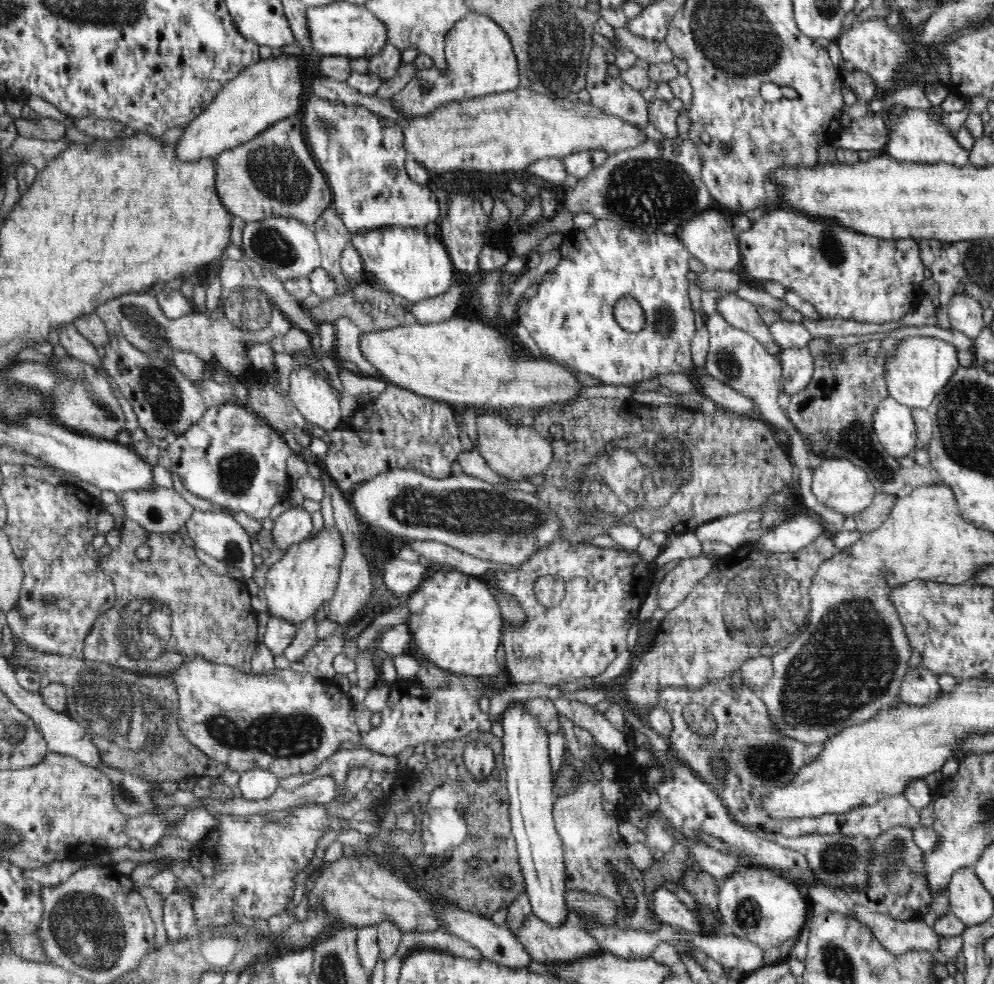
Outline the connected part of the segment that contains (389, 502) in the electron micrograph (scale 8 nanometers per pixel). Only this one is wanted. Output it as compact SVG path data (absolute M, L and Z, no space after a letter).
M394 469L360 482L349 497L356 515L370 527L378 526L401 538L444 543L476 558L500 564L526 562L536 550L560 539L562 530L556 513L547 509L546 503L536 494L510 489L502 483L492 484L466 474L439 479L430 478L416 469Z

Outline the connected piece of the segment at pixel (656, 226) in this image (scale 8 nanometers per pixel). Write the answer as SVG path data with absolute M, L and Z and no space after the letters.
M690 138L648 139L638 148L614 153L602 167L590 172L578 181L573 189L566 189L566 200L560 209L571 213L589 213L595 219L618 222L622 227L640 233L664 233L676 235L678 230L690 220L710 208L712 195L702 179L702 155Z

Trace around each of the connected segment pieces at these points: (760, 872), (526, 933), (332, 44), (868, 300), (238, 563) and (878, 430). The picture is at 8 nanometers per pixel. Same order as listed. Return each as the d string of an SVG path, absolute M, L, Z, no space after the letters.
M749 866L719 883L719 912L723 916L725 932L748 939L760 949L783 947L788 938L805 930L809 914L804 891L788 877L762 866Z
M534 914L526 917L523 923L511 933L523 944L525 951L531 956L531 960L540 962L540 964L569 963L586 955L604 952L598 941L585 929L568 923L562 923L558 926L548 925Z
M334 1L326 6L307 7L306 16L307 35L317 54L368 59L388 42L384 23L364 5Z
M773 208L747 231L737 236L742 268L752 279L778 282L816 309L822 319L840 317L863 323L891 323L904 318L925 297L922 290L924 263L914 238L883 239L854 232L836 222L813 220L798 210Z
M196 511L190 515L186 521L188 536L194 540L195 546L204 550L206 554L225 562L229 568L240 568L244 572L243 576L252 576L256 565L252 561L254 553L251 549L250 537L244 528L232 518L232 515L222 511Z
M886 396L872 414L874 432L891 457L900 459L915 450L917 430L911 412L909 406Z

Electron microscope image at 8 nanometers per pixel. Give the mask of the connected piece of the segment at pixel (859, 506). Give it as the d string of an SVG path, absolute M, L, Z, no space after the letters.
M826 458L813 470L812 494L826 506L845 517L864 510L874 498L877 490L868 478L868 472L852 464L847 458Z

